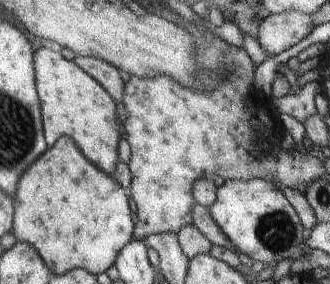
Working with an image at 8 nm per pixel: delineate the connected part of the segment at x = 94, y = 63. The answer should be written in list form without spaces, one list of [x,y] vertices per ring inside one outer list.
[[[76,55],[74,64],[91,76],[115,103],[123,103],[123,78],[120,78],[119,70],[105,62],[103,58],[83,57]]]

